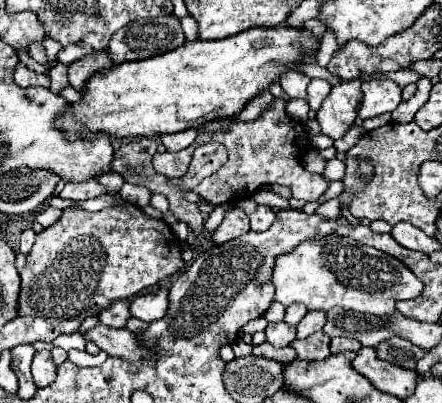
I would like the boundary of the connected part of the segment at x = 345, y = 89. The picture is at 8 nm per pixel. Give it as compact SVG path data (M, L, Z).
M350 80L350 82L340 82L330 90L316 116L322 134L330 136L332 140L338 140L354 124L362 100L360 84L362 80Z

